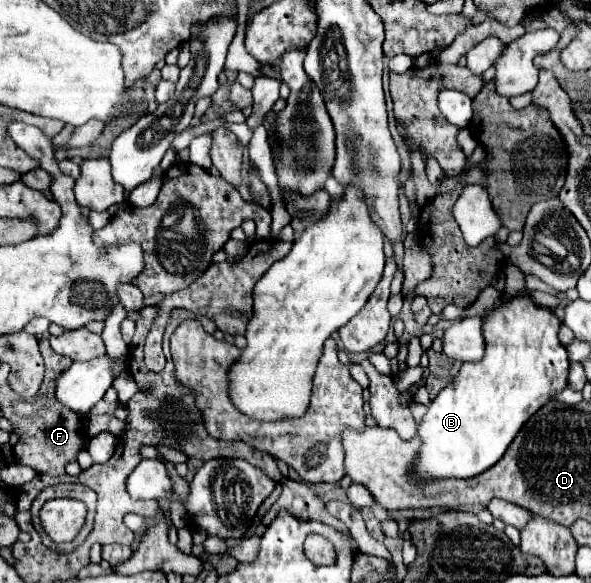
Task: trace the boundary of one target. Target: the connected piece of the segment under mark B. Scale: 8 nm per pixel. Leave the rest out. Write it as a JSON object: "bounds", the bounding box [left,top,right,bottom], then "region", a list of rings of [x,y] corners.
{"bounds":[410,292,568,484],"region":[[[528,292],[516,294],[512,298],[500,296],[500,306],[484,320],[484,340],[486,352],[478,364],[464,362],[456,378],[430,402],[428,412],[418,424],[418,438],[422,440],[418,456],[410,466],[410,478],[418,484],[432,480],[458,478],[468,480],[490,466],[494,466],[522,428],[522,424],[548,402],[550,394],[566,388],[568,384],[568,352],[558,340],[558,318],[548,310],[530,302]]]}

